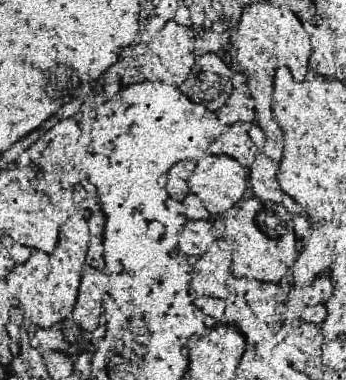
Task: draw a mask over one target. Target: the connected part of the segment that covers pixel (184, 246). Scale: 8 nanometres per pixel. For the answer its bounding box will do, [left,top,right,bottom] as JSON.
[178,221,214,257]

